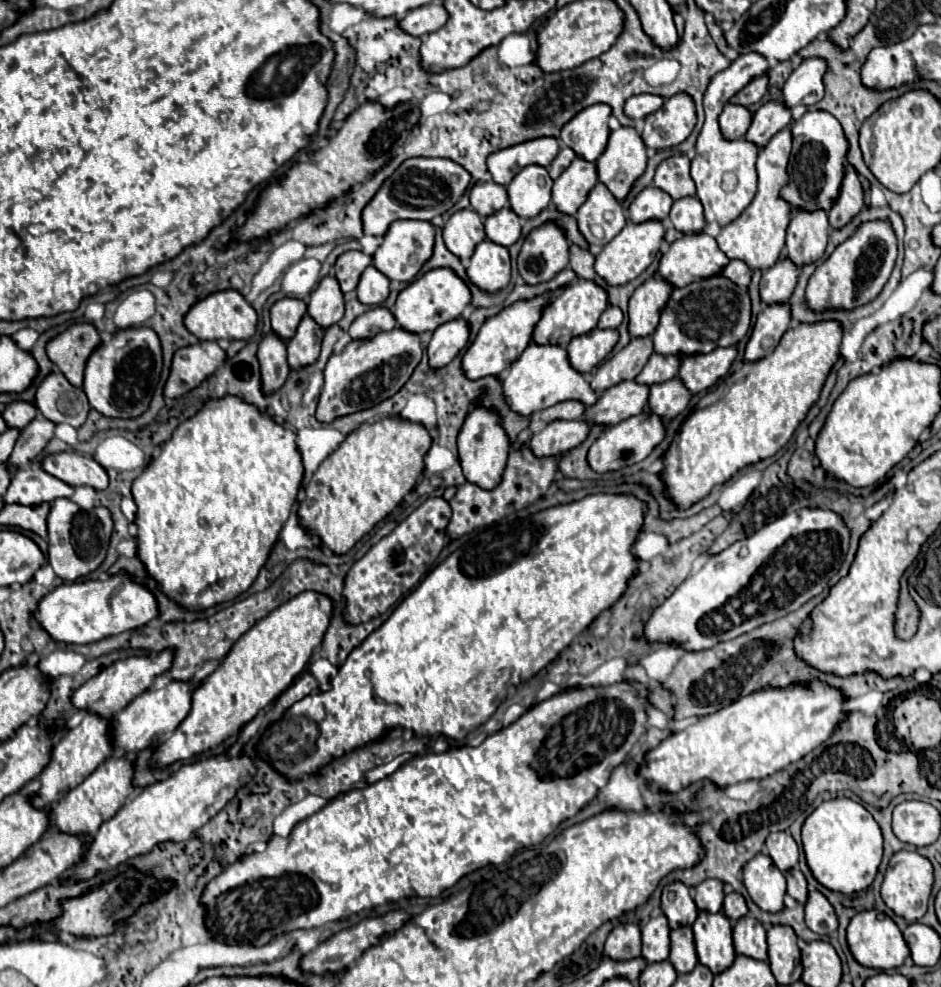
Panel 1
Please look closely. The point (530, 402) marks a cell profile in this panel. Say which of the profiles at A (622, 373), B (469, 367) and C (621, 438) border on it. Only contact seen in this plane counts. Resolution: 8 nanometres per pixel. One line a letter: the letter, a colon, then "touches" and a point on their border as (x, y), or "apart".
A: touches (594, 389)
B: touches (517, 358)
C: apart

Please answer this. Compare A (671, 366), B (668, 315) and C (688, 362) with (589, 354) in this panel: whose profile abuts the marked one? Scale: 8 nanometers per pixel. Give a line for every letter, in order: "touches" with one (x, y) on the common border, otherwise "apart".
A: apart
B: apart
C: apart

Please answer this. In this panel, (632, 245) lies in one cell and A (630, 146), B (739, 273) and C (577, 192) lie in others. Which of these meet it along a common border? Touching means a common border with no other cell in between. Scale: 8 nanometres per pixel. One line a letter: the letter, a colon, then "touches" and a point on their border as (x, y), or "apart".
A: apart
B: apart
C: apart

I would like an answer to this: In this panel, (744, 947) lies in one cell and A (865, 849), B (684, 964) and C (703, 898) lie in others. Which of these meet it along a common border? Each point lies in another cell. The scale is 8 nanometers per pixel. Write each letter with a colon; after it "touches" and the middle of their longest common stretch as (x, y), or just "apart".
A: apart
B: apart
C: apart

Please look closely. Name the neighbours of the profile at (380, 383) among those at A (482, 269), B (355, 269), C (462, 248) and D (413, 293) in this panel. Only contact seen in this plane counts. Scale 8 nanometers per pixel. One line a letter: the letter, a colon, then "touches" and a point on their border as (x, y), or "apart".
A: apart
B: apart
C: apart
D: touches (407, 330)

